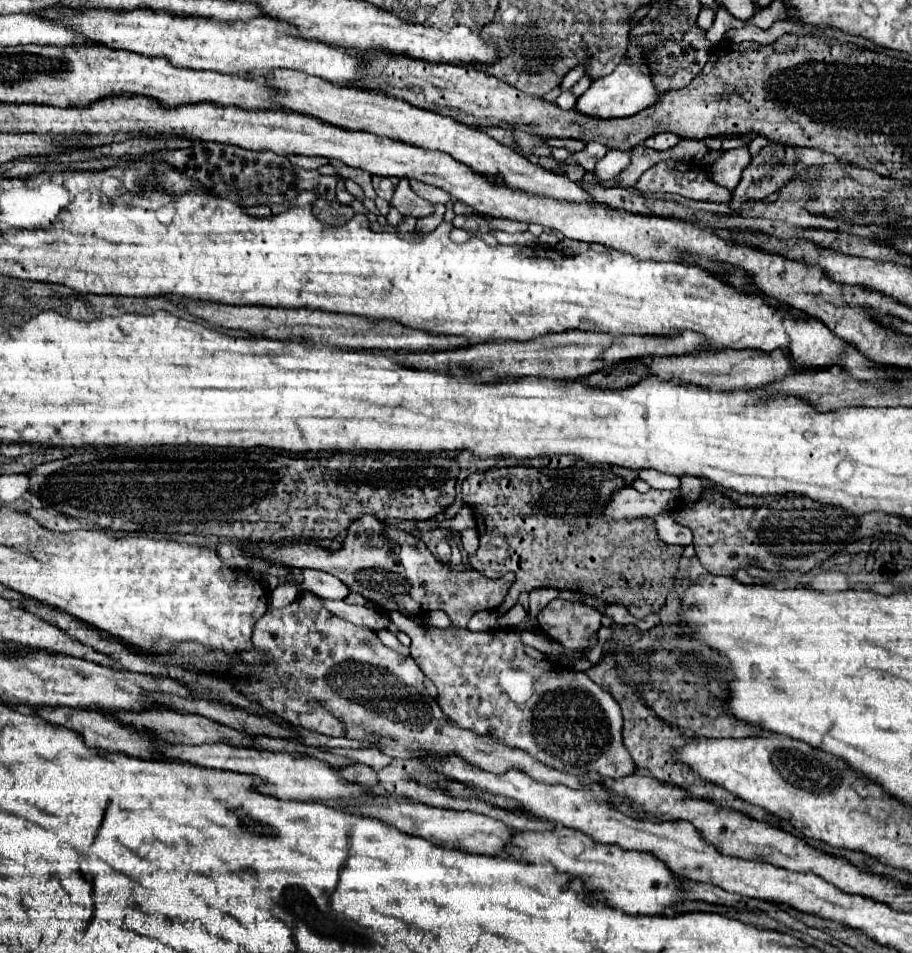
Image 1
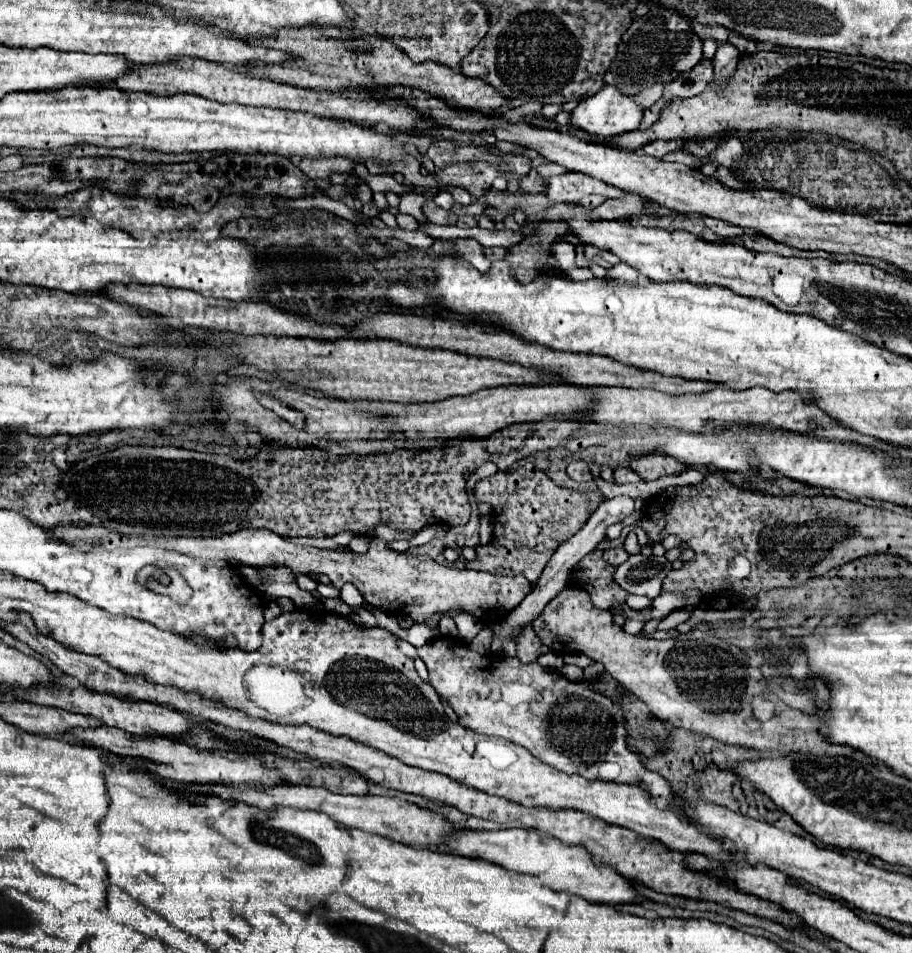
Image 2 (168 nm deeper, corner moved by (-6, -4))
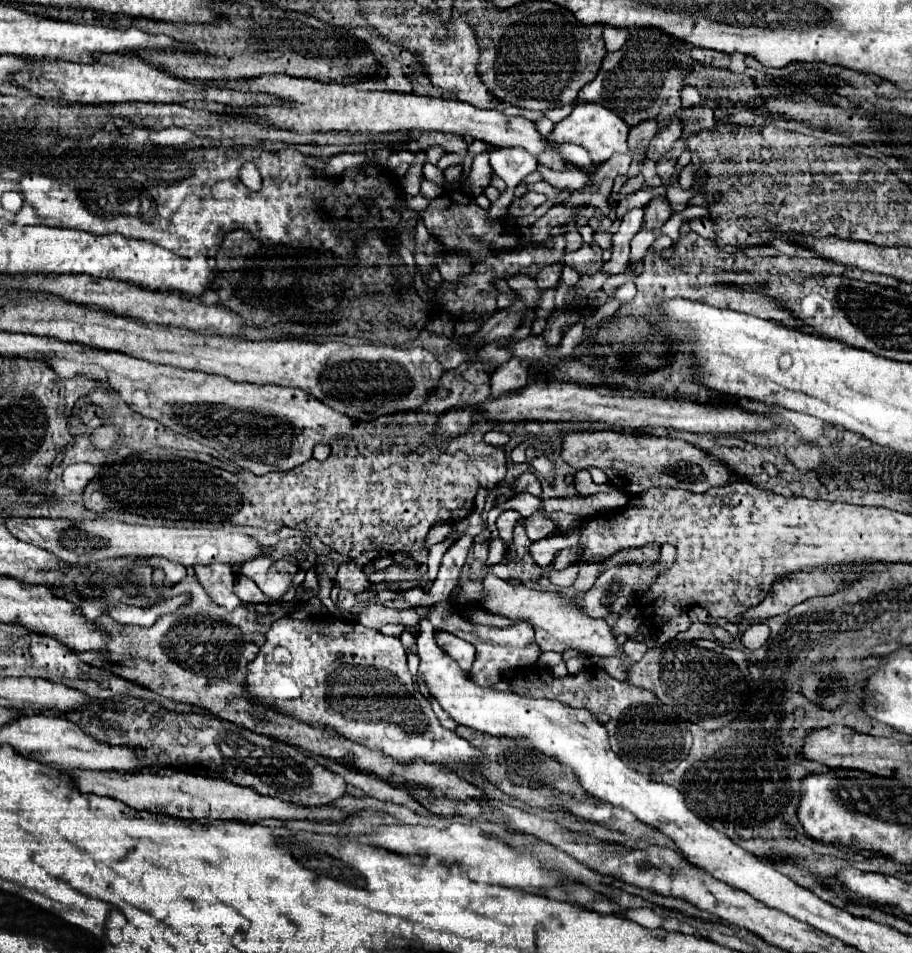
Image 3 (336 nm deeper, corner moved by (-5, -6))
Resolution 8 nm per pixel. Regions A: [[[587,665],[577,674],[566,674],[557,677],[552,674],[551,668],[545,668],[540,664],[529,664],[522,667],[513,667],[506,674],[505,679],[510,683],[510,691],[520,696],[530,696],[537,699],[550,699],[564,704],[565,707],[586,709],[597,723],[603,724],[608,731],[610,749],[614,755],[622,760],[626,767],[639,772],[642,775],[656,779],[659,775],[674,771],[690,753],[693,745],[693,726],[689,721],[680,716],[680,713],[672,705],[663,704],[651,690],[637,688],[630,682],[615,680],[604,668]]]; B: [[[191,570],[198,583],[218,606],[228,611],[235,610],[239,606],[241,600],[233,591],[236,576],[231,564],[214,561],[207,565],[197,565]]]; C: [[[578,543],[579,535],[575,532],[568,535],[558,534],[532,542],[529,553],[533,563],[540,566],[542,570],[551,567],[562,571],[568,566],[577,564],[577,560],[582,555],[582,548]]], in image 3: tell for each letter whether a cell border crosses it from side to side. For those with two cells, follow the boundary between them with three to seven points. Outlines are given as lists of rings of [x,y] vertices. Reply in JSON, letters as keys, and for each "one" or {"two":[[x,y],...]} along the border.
{"A":"one","B":"one","C":{"two":[[578,544],[562,549],[553,558],[550,563],[551,566]]}}

